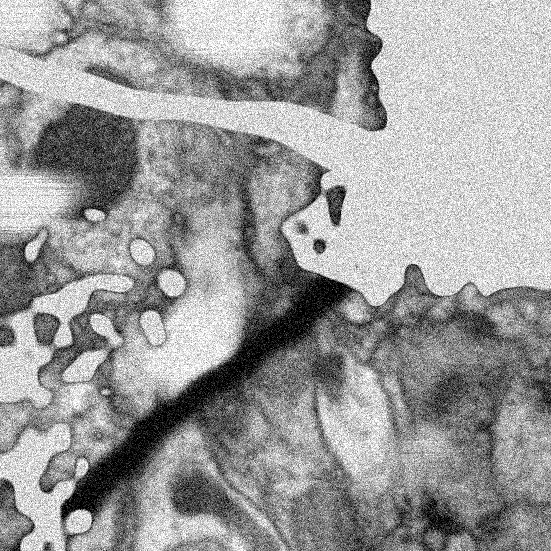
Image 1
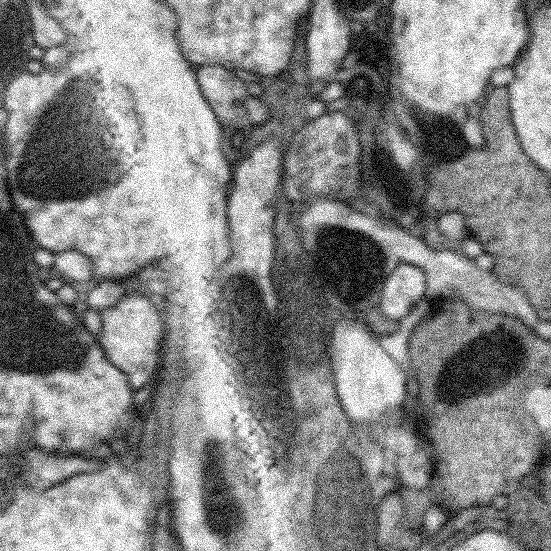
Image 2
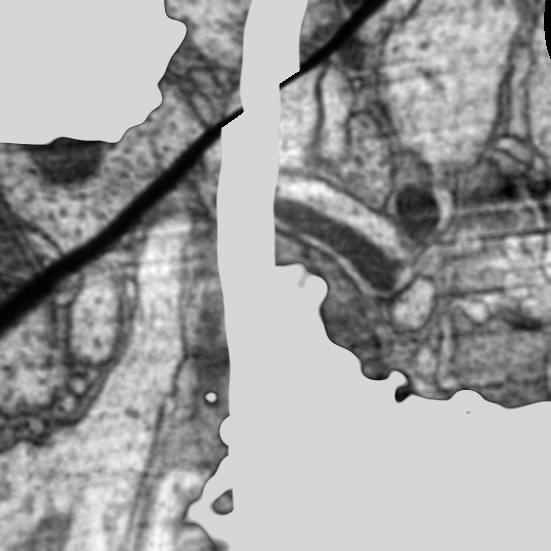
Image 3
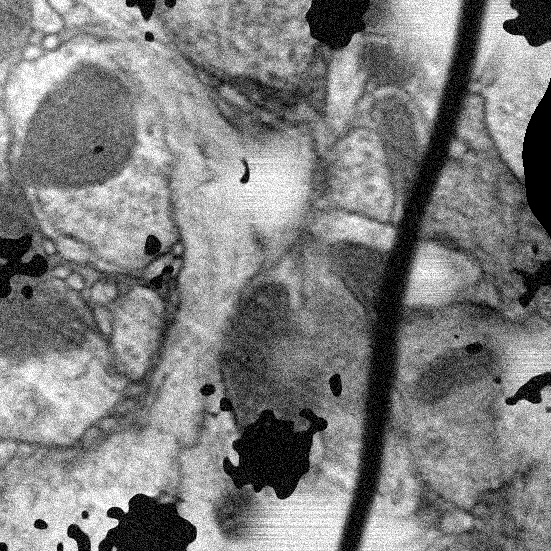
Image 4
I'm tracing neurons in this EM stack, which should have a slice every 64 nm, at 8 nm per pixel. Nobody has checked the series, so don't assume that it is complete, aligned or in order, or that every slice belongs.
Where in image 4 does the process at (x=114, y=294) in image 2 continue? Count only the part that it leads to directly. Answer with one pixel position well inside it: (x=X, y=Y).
(x=104, y=293)

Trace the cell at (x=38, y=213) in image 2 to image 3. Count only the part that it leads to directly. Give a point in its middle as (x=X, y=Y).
(x=106, y=157)

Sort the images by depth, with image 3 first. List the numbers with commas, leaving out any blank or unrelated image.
3, 1, 4, 2

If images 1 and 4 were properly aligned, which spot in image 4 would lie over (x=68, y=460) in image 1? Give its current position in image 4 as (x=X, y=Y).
(x=58, y=415)

